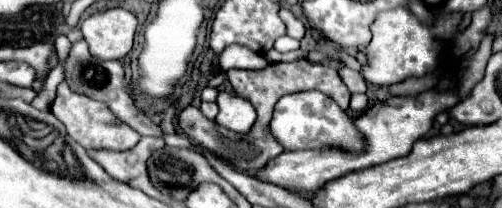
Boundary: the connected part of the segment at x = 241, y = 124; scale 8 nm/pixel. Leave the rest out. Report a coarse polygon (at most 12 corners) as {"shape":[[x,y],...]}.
{"shape":[[219,92],[219,124],[237,134],[253,128],[257,112],[245,98]]}

